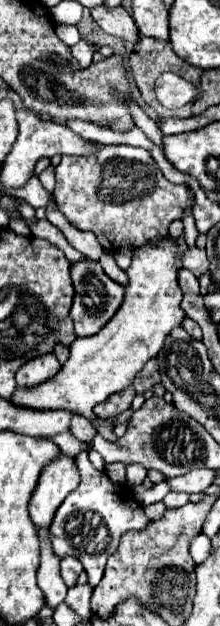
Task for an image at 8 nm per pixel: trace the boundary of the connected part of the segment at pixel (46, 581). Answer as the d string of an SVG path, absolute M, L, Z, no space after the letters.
M40 530L40 568L38 568L38 580L40 590L44 592L44 604L48 608L56 608L60 602L64 602L66 596L66 584L60 578L60 560L54 556L54 550L50 548L50 536L48 530Z

